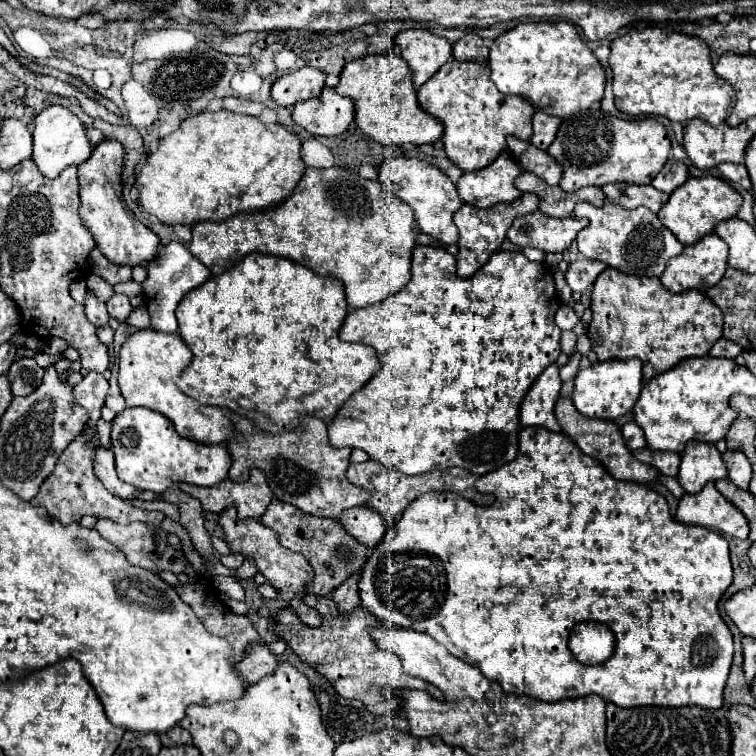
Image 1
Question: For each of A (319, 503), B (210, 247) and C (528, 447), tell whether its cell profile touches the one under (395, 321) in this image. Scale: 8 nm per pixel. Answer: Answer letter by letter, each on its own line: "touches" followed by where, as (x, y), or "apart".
A: touches (330, 441)
B: touches (397, 290)
C: touches (517, 447)

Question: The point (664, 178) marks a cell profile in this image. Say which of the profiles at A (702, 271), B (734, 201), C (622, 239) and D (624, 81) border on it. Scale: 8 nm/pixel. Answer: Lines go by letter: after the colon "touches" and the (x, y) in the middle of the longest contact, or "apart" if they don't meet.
A: apart
B: touches (679, 186)
C: apart
D: apart

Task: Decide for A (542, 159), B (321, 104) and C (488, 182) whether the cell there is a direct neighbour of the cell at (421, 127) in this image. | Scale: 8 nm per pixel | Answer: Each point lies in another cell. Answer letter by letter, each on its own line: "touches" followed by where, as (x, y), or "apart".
A: apart
B: touches (348, 98)
C: apart

